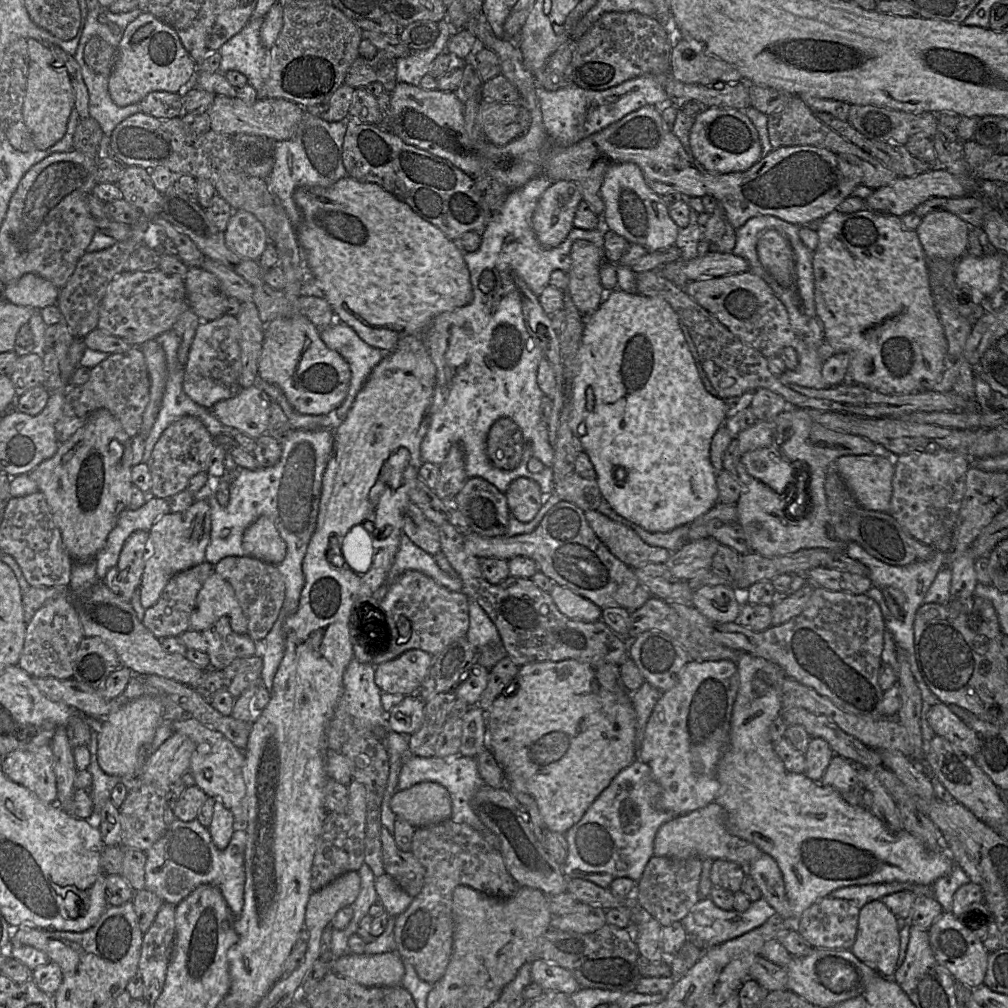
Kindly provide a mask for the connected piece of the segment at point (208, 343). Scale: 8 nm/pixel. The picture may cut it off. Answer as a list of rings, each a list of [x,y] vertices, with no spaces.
[[[223,314],[215,320],[201,322],[184,365],[182,387],[187,396],[210,410],[217,402],[236,394],[240,372],[240,330],[237,318]]]

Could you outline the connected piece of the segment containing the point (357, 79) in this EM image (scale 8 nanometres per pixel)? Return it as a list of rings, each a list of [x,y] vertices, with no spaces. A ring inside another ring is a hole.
[[[378,50],[372,59],[358,56],[347,70],[344,84],[356,89],[371,82],[380,82],[384,90],[391,93],[398,83],[395,61],[396,58],[384,50]]]

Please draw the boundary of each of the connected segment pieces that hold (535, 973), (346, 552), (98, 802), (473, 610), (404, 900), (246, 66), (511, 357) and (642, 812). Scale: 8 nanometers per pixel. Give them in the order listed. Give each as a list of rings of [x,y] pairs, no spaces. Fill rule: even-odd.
[[[539,957],[530,962],[532,982],[540,985],[545,992],[559,991],[570,996],[580,989],[580,985],[567,969]]]
[[[354,526],[344,537],[337,553],[340,555],[338,558],[341,563],[349,563],[352,569],[361,565],[361,572],[366,572],[372,554],[371,536],[362,526]]]
[[[95,730],[91,731],[90,743],[88,745],[90,763],[87,770],[92,775],[93,812],[101,812],[104,803],[110,798],[114,786],[123,781],[121,777],[108,775],[100,768],[97,759],[98,734]]]
[[[469,599],[469,628],[466,639],[476,649],[501,642],[499,632],[487,613],[474,599]]]
[[[385,873],[375,877],[374,887],[378,901],[384,907],[388,916],[397,917],[408,908],[413,900],[413,897]]]
[[[252,18],[245,26],[226,41],[218,50],[221,61],[218,72],[229,70],[241,72],[247,77],[257,93],[257,98],[265,97],[265,82],[269,75],[269,51],[260,40],[260,29],[264,18]]]
[[[540,175],[535,178],[532,178],[529,180],[525,185],[518,189],[514,189],[508,192],[506,199],[502,206],[496,210],[495,212],[492,212],[492,215],[487,222],[485,228],[481,231],[481,245],[479,249],[475,252],[465,252],[464,253],[464,260],[467,265],[467,268],[470,273],[470,281],[472,285],[473,290],[473,300],[470,304],[457,308],[455,310],[444,312],[436,316],[430,324],[426,327],[426,329],[422,333],[422,340],[425,345],[425,348],[427,350],[427,353],[433,362],[435,368],[436,368],[436,383],[435,388],[432,396],[432,402],[429,409],[429,425],[427,428],[427,431],[422,439],[421,445],[420,445],[420,455],[422,462],[429,462],[433,463],[440,467],[442,463],[444,462],[447,454],[449,453],[449,450],[451,446],[455,443],[460,443],[464,449],[465,452],[465,471],[467,478],[482,478],[495,486],[501,493],[505,494],[508,490],[508,487],[510,484],[518,479],[518,478],[528,478],[531,480],[534,480],[540,485],[541,491],[544,494],[544,496],[550,495],[554,492],[554,481],[553,481],[553,460],[554,460],[554,447],[549,442],[548,437],[548,430],[547,430],[547,424],[546,421],[543,421],[540,414],[540,406],[541,401],[544,396],[543,391],[539,388],[537,384],[537,370],[539,363],[541,360],[545,359],[544,353],[542,350],[535,345],[532,338],[528,334],[524,317],[523,317],[523,311],[522,311],[522,300],[520,293],[514,283],[515,278],[520,277],[524,280],[524,282],[527,284],[527,286],[531,289],[531,291],[534,293],[536,297],[539,297],[539,295],[542,293],[542,291],[549,285],[549,279],[550,275],[554,270],[562,270],[566,273],[568,273],[570,267],[571,267],[571,258],[570,258],[570,250],[572,247],[572,244],[576,240],[587,240],[597,246],[599,249],[603,251],[603,245],[604,245],[604,233],[605,228],[603,225],[603,216],[599,216],[600,219],[600,227],[594,230],[584,230],[580,228],[572,228],[572,230],[569,232],[567,238],[558,246],[556,247],[545,247],[543,246],[537,239],[536,234],[532,228],[532,216],[534,213],[534,210],[537,206],[537,203],[539,199],[541,198],[541,195],[544,193],[544,191],[553,183],[549,178],[546,176]],[[502,417],[508,417],[512,419],[521,429],[523,440],[524,440],[524,446],[523,446],[523,455],[522,459],[520,461],[520,464],[514,469],[510,471],[501,470],[493,466],[493,464],[490,462],[487,451],[486,451],[486,441],[488,432],[491,428],[491,426]],[[536,458],[539,461],[543,463],[545,466],[544,469],[537,473],[532,473],[528,469],[528,462],[530,459]]]
[[[647,682],[632,693],[636,715],[636,760],[613,778],[583,817],[565,832],[568,854],[562,871],[569,879],[585,879],[603,888],[610,887],[612,881],[619,877],[627,877],[638,883],[648,861],[654,856],[658,829],[677,817],[673,812],[655,808],[661,787],[654,780],[650,767],[638,759],[647,722],[661,694]]]

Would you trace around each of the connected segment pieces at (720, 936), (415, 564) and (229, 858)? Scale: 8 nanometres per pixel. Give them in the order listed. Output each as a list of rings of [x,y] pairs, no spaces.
[[[703,859],[703,867],[699,883],[700,900],[691,908],[689,913],[681,920],[688,935],[701,939],[708,947],[712,947],[725,941],[737,938],[759,926],[777,915],[775,909],[764,899],[760,898],[751,903],[744,912],[736,910],[722,910],[709,897],[713,888],[710,873],[714,860]]]
[[[402,533],[393,564],[382,585],[372,595],[374,605],[366,605],[366,609],[378,615],[379,605],[386,596],[390,586],[399,576],[410,570],[419,571],[431,577],[438,584],[451,591],[462,592],[462,581],[460,578],[451,578],[440,569],[432,555],[419,548]]]
[[[175,818],[165,835],[145,851],[145,888],[175,907],[198,886],[214,885],[220,889],[231,912],[237,917],[244,904],[245,846],[245,831],[234,830],[228,846],[219,850],[208,829],[197,819],[184,822]]]

